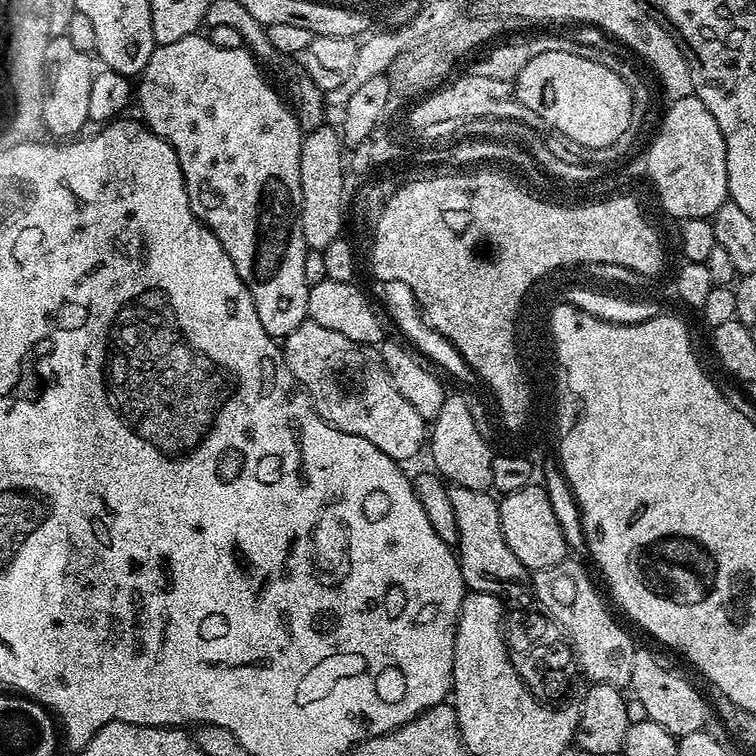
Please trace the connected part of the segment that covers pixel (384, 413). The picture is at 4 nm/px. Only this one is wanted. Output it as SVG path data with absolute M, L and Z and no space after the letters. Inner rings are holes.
M305 318L289 336L283 337L282 351L290 374L294 374L296 381L307 392L308 397L311 398L312 404L316 408L316 413L327 424L332 424L336 428L342 429L346 434L358 434L358 438L366 438L366 442L374 442L374 446L378 446L378 450L382 450L382 454L386 454L391 460L397 462L414 459L419 454L420 447L423 444L425 447L426 422L422 418L422 414L418 414L418 410L414 410L414 406L410 406L410 402L406 402L406 398L402 398L402 394L398 394L398 386L394 386L394 378L390 378L390 370L386 370L386 362L382 362L379 347L363 344L362 342L350 342L350 338L345 338L344 335L336 333L335 330L326 330L326 326L318 326L318 322Z

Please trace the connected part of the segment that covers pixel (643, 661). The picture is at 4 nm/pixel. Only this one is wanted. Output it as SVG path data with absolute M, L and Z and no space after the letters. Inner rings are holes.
M644 648L636 651L630 692L635 700L646 706L648 719L658 722L658 726L666 726L666 730L670 730L672 736L679 738L691 732L701 731L707 725L704 723L708 720L708 712L710 716L710 708L706 700L695 692L684 677L663 668L653 654Z

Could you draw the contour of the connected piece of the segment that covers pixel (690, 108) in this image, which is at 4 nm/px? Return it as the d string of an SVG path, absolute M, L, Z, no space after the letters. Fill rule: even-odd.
M694 97L681 101L667 115L664 132L652 148L652 176L660 186L664 204L682 216L703 215L711 212L724 197L726 178L726 142L714 114L706 110L704 103Z

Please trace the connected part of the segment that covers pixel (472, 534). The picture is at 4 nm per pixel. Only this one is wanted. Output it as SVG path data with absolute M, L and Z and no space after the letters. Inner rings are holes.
M457 484L449 487L450 502L454 505L454 514L460 523L458 541L458 559L460 573L465 585L473 592L495 592L505 594L529 583L530 570L514 558L514 550L506 546L502 534L500 506L497 497L491 491L470 490Z

